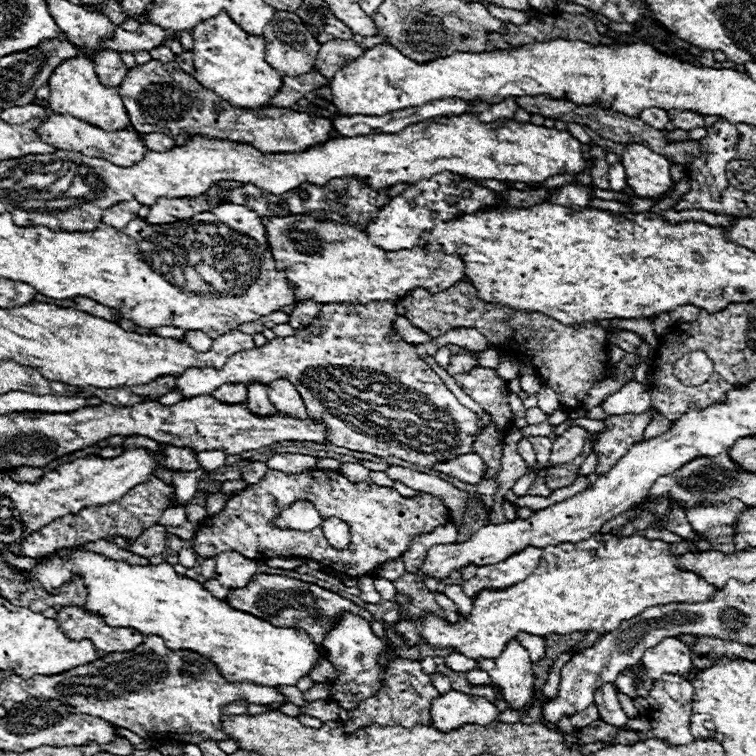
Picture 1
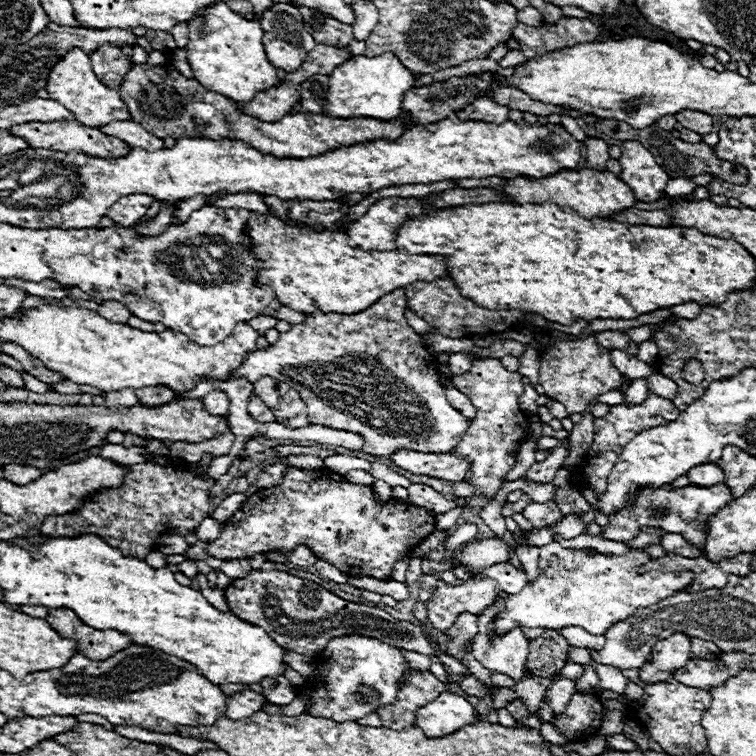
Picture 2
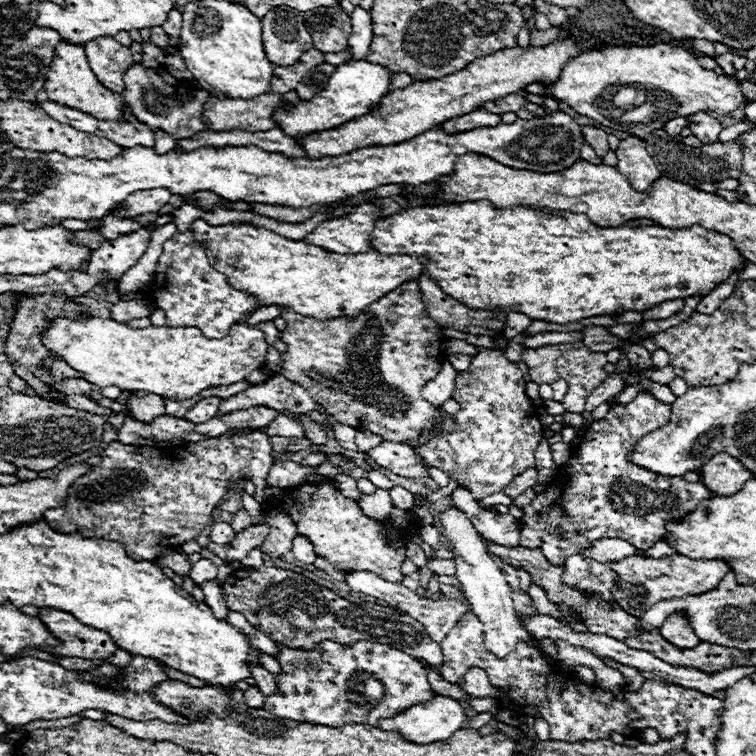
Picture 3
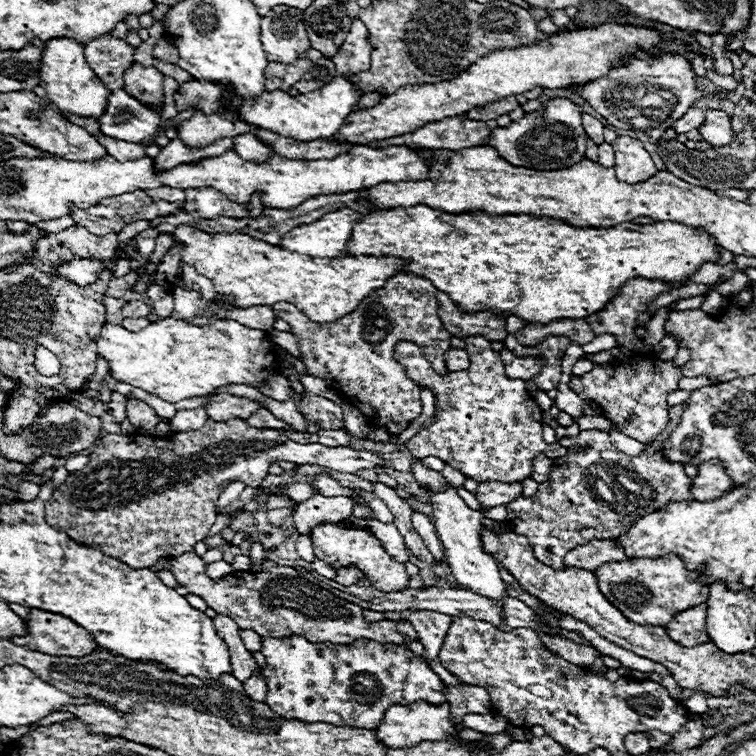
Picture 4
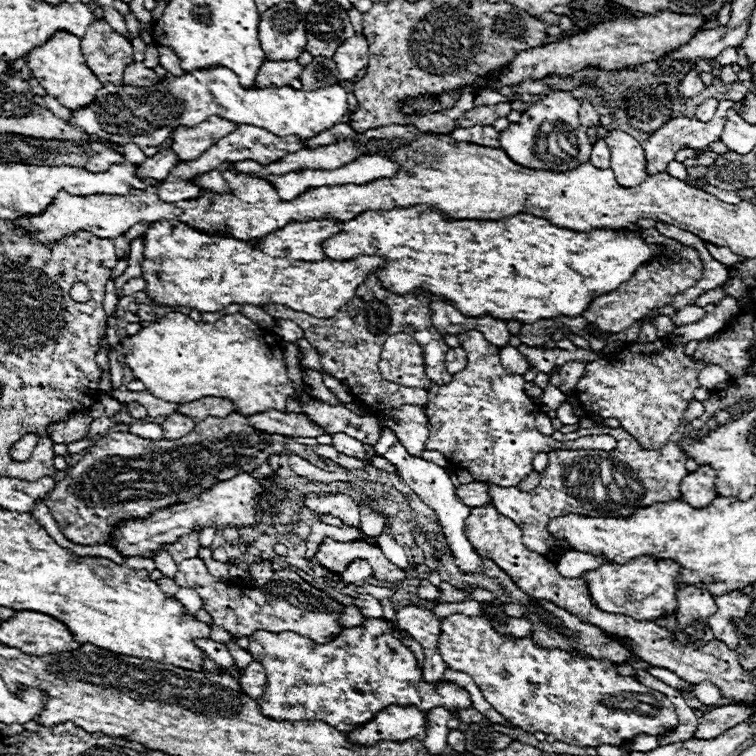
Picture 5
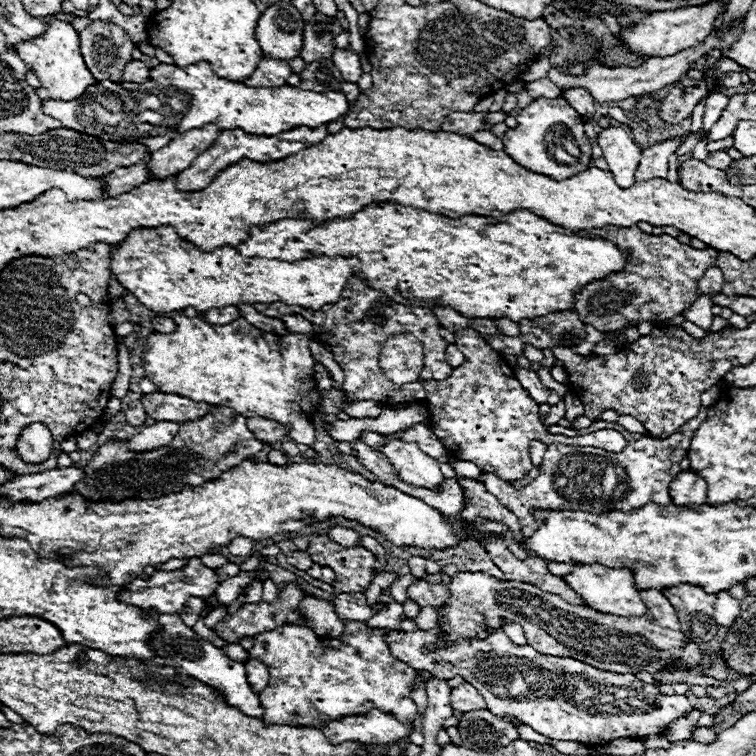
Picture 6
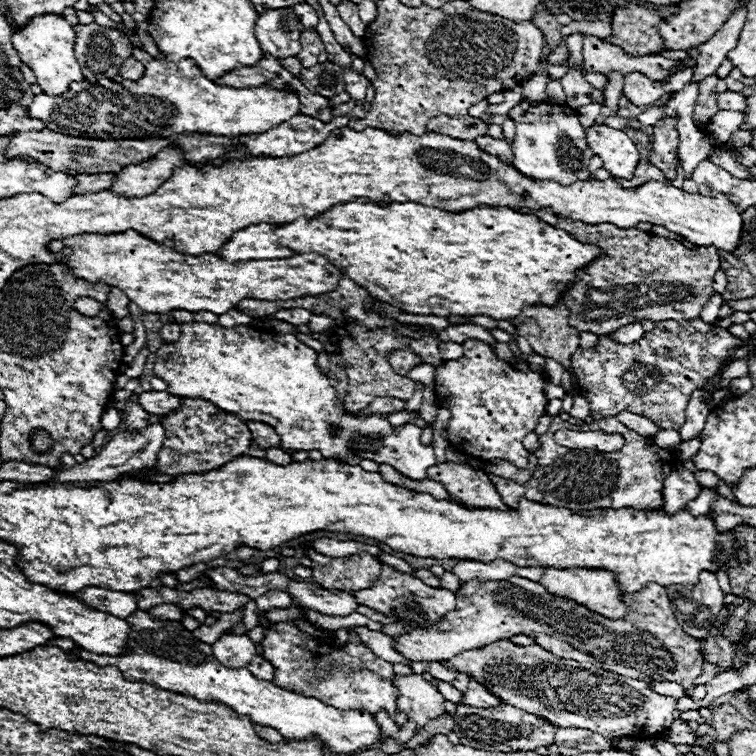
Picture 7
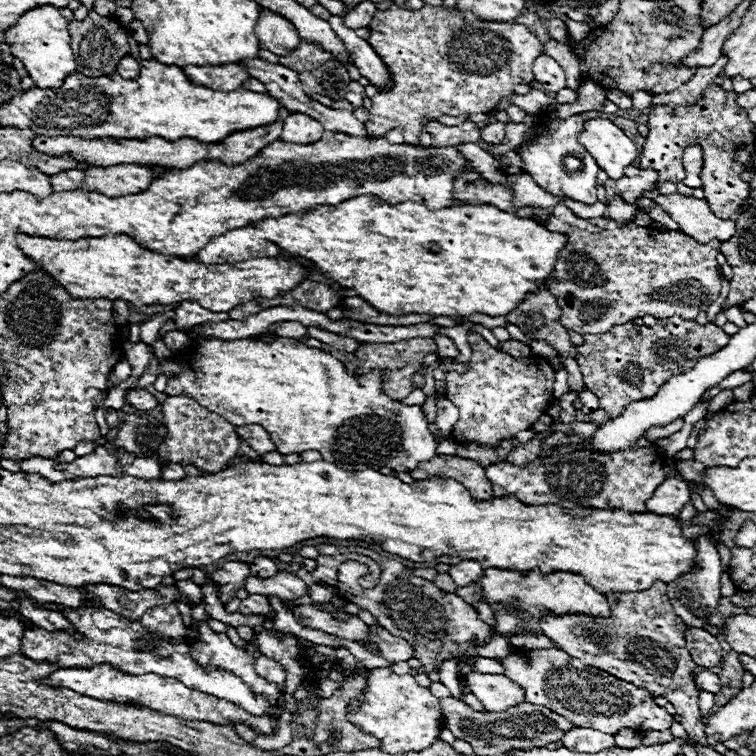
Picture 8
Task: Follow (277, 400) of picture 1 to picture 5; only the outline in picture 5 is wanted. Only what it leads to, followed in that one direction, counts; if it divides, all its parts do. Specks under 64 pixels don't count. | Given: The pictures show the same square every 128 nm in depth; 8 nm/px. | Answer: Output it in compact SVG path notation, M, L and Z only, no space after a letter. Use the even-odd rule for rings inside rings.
M202 398L202 400L194 400L194 402L188 402L188 404L178 404L176 412L182 412L184 416L190 416L192 420L204 420L208 416L218 416L218 418L224 418L228 416L230 412L236 412L234 404L230 400L224 400L224 398ZM342 432L334 434L332 440L334 440L332 446L334 446L338 452L342 452L342 454L346 454L346 456L352 456L352 458L358 458L358 460L362 460L362 462L368 462L364 444L362 444L360 440L356 440L356 438L348 436L348 434L342 434Z

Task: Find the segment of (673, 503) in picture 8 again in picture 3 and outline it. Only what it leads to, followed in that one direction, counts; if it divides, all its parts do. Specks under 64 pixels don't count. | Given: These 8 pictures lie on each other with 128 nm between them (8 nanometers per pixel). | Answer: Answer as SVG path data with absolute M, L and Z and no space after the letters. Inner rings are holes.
M716 454L700 468L700 480L714 492L714 496L732 496L742 490L752 474L732 456Z

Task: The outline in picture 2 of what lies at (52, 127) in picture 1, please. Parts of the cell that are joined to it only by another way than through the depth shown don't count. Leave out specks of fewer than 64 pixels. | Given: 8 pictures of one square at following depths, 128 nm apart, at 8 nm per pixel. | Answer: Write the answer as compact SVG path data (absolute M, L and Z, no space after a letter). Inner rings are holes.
M22 122L22 124L14 124L10 128L10 132L14 136L24 138L30 148L50 148L50 150L58 150L58 152L86 152L88 156L126 156L130 152L130 146L124 144L122 140L102 134L98 128L90 128L90 126L80 126L78 122Z

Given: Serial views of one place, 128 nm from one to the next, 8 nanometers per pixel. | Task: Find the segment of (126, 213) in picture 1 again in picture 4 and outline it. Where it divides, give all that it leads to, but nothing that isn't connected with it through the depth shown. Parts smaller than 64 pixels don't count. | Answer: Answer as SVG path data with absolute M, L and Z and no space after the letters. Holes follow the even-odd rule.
M170 188L146 190L146 194L152 200L166 200L166 202L184 202L184 198L186 198L186 192L178 192L178 190L170 190Z

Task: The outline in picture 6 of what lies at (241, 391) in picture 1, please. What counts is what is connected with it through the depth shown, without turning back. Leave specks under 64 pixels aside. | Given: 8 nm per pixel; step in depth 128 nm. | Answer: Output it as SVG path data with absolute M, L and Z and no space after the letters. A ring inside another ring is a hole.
M156 422L152 426L146 426L142 428L142 432L128 438L128 448L132 452L148 452L167 446L178 434L178 426L178 422Z

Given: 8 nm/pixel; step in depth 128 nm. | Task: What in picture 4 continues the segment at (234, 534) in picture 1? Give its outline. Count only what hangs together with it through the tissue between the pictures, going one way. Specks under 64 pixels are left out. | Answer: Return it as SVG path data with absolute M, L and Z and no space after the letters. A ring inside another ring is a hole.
M320 524L312 528L310 532L312 544L314 544L314 554L318 560L326 562L334 570L346 568L346 566L356 566L360 568L366 578L374 584L374 588L382 592L398 592L408 586L410 576L406 574L404 564L396 562L380 544L380 540L370 532L370 530L352 530L342 524Z

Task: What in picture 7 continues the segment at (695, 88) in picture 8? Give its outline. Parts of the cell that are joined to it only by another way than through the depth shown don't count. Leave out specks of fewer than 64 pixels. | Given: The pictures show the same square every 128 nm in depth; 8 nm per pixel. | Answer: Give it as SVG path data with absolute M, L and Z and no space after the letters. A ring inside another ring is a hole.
M738 4L738 8L732 12L730 20L704 44L700 44L700 58L698 58L698 66L694 68L692 80L700 82L706 76L716 74L718 66L726 60L728 52L736 46L738 42L738 34L742 30L746 22L746 6Z

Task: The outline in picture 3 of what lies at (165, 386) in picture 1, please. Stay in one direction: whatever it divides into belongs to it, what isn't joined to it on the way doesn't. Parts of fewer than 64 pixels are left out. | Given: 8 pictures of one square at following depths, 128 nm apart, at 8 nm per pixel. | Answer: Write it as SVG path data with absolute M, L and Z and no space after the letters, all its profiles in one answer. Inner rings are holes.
M134 392L130 398L130 414L142 424L152 424L164 414L164 398L150 392Z

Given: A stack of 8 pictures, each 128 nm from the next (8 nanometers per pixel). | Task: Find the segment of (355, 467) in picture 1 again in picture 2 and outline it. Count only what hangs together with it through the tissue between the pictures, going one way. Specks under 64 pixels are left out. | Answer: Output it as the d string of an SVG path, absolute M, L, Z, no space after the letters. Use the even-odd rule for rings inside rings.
M350 470L350 472L346 474L346 480L348 480L350 484L358 484L358 486L372 486L372 482L374 482L372 474L366 472L366 470Z

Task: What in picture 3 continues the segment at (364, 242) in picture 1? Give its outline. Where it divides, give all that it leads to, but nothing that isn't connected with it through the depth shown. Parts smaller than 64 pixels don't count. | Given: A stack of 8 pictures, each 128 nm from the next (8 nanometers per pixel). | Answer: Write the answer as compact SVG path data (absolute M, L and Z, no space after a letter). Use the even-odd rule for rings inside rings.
M198 218L192 222L190 230L198 242L206 244L206 252L210 252L214 268L230 276L232 288L258 296L262 306L290 306L298 314L314 320L330 320L362 312L380 296L392 292L408 280L418 278L428 262L422 260L422 256L386 256L380 252L334 254L304 240L288 240L266 228L246 224L210 226Z

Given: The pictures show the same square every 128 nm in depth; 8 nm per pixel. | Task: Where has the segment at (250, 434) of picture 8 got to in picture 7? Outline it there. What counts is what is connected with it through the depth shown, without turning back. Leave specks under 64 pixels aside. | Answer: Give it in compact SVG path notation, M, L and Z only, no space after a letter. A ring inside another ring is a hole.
M250 420L248 422L248 428L250 428L250 434L252 434L252 440L256 446L260 448L278 448L280 446L280 436L274 432L272 426L264 424L264 422L254 422Z

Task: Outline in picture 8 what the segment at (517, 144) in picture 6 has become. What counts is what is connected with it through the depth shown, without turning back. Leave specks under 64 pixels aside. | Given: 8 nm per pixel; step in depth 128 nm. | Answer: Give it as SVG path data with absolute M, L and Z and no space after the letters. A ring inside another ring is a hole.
M578 114L567 119L555 119L552 123L550 120L544 123L544 119L541 119L534 128L526 133L524 142L518 146L518 154L524 162L524 170L534 178L534 182L542 190L546 190L554 196L572 198L572 200L582 202L582 204L596 204L598 202L596 174L600 168L596 166L594 158L586 152L586 148L582 148L576 140L578 132L582 130L582 124L584 124L584 120ZM566 156L578 158L582 162L582 168L566 172L568 170L564 166Z

